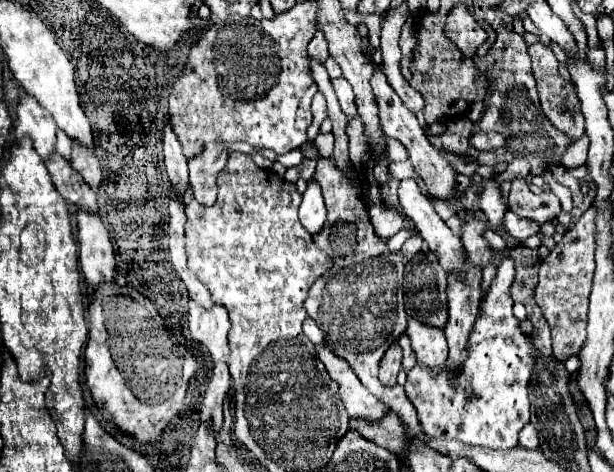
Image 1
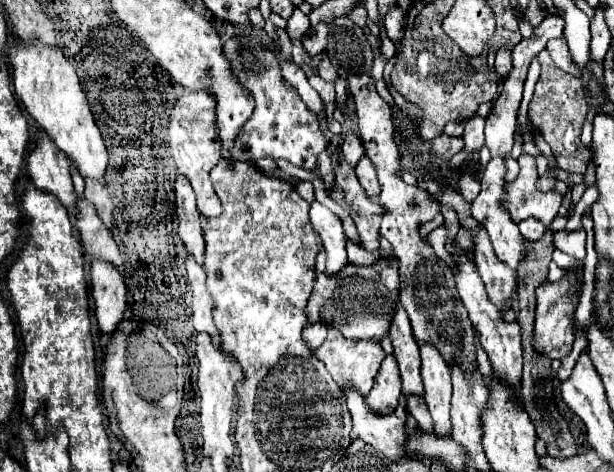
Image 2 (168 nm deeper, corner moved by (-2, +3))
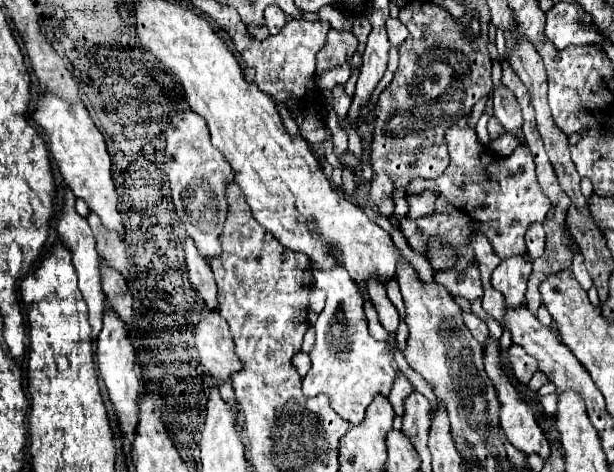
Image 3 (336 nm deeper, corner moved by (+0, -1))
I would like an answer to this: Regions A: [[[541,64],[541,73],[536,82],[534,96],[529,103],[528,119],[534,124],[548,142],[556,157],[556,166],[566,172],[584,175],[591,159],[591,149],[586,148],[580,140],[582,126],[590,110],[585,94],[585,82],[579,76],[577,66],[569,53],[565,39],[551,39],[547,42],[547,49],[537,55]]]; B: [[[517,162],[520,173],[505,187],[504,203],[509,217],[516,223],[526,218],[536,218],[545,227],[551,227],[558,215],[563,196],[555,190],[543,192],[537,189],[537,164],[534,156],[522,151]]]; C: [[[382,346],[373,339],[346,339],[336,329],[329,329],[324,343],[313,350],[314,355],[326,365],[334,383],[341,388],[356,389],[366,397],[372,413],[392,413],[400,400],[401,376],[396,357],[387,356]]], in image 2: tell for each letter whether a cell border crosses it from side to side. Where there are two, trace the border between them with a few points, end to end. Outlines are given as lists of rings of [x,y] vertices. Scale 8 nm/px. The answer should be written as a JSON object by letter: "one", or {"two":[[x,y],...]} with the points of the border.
{"A":{"two":[[547,49],[546,51],[551,59],[562,70],[577,74]]},"B":"one","C":{"two":[[386,355],[373,377],[371,387],[366,396]]}}

